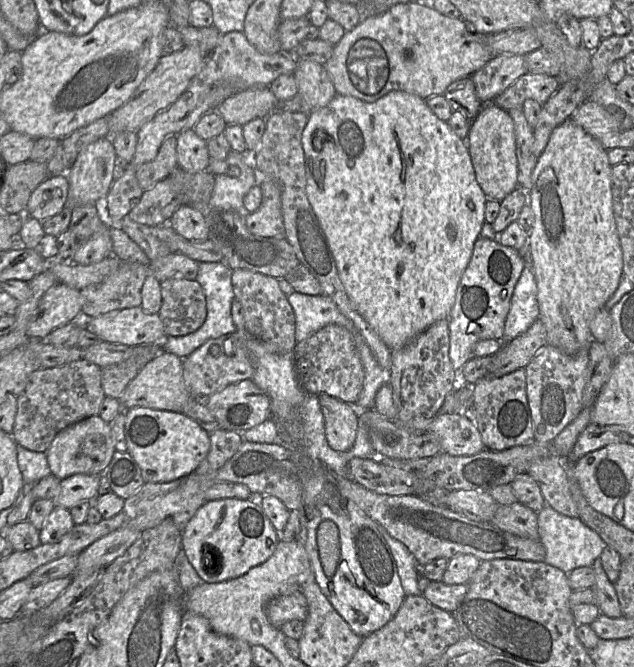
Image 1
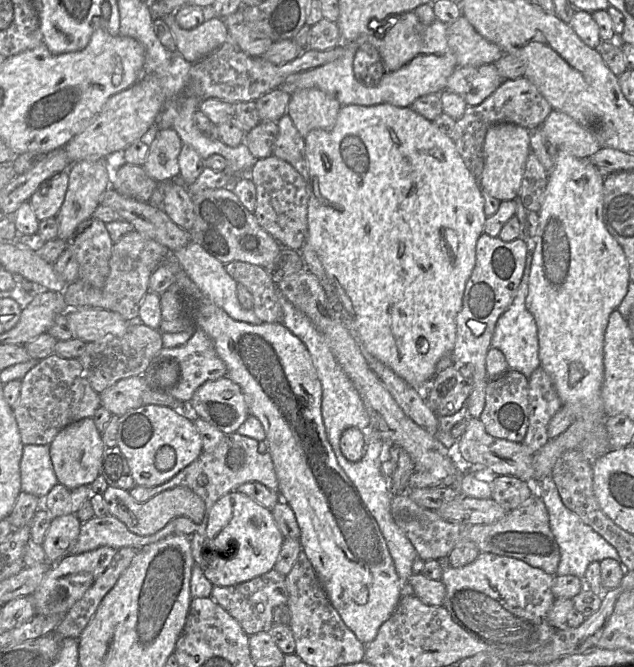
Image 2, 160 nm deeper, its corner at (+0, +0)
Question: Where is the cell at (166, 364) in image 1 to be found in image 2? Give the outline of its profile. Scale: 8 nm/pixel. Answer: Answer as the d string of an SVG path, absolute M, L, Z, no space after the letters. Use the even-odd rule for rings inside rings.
M144 375L121 379L99 394L101 406L112 415L122 416L143 405L142 396L148 389Z

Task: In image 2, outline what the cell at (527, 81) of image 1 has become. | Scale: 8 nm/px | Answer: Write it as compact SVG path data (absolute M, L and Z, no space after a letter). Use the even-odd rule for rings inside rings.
M527 78L504 80L502 84L481 104L467 106L463 116L456 121L450 138L467 169L479 183L484 167L483 144L488 129L496 124L510 123L529 129L540 126L553 111L548 101Z

